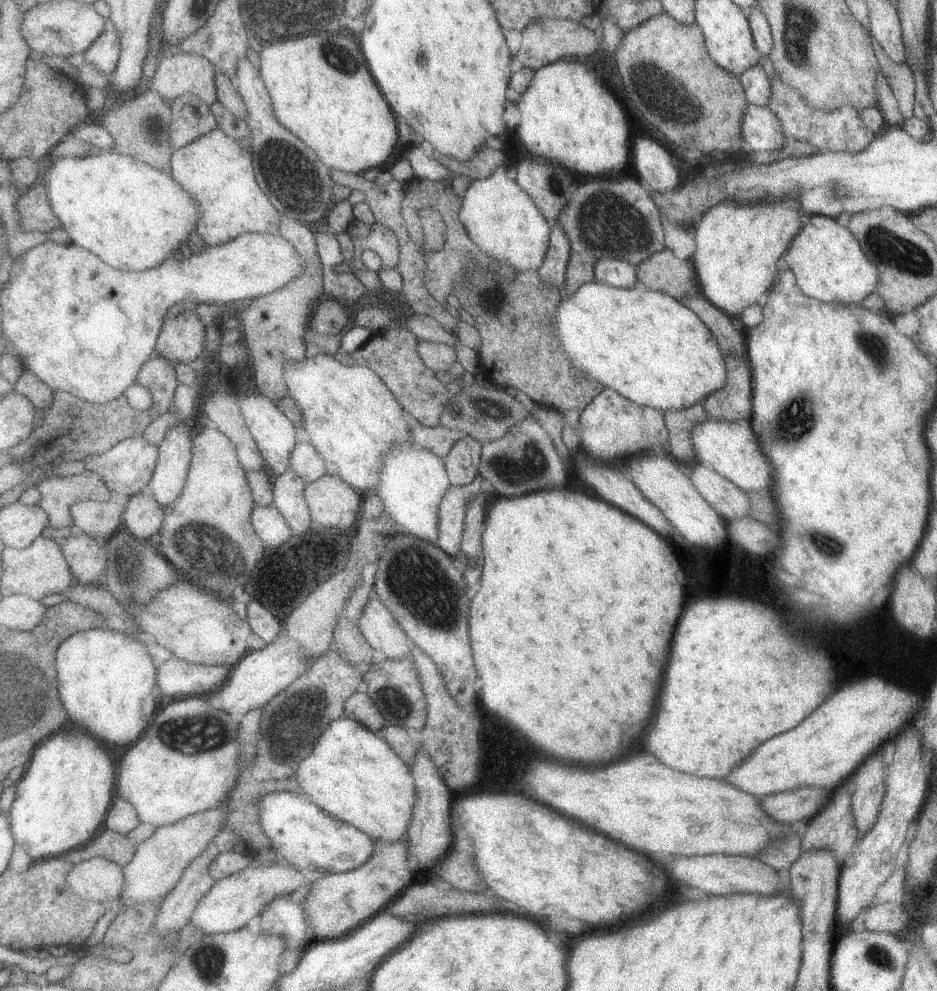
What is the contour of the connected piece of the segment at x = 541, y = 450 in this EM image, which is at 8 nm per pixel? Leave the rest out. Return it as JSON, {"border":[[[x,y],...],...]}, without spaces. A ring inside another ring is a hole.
{"border":[[[529,416],[519,426],[515,426],[505,438],[483,446],[481,454],[483,454],[483,462],[479,474],[493,484],[495,492],[501,498],[521,498],[543,490],[565,490],[567,486],[565,464],[569,466],[569,462],[561,460],[553,444],[553,436],[549,436],[541,420],[533,416]]]}

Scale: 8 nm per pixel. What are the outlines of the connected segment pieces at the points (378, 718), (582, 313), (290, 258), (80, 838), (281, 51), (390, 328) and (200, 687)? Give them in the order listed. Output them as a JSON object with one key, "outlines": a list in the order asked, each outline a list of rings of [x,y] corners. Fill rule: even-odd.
{"outlines":[[[[365,692],[353,694],[349,698],[349,702],[347,702],[347,718],[363,722],[367,728],[371,728],[377,734],[381,734],[387,728],[387,720],[385,720],[383,712],[379,710],[377,702]]],[[[595,282],[581,286],[581,290],[571,298],[565,294],[555,334],[559,334],[573,368],[653,410],[679,412],[693,408],[711,394],[719,392],[727,382],[725,354],[705,322],[673,296],[651,292],[643,286],[621,290]]],[[[243,234],[239,238],[235,238],[229,244],[223,246],[215,246],[215,248],[205,248],[205,252],[201,252],[201,256],[191,256],[187,260],[177,260],[175,256],[169,258],[167,262],[163,262],[159,268],[155,270],[147,270],[147,272],[121,272],[115,266],[103,262],[101,256],[97,256],[95,252],[91,252],[89,248],[77,246],[77,244],[55,244],[51,240],[45,240],[41,246],[31,248],[21,260],[15,260],[11,266],[11,282],[5,286],[3,296],[1,296],[1,304],[3,304],[3,330],[5,334],[11,338],[11,342],[17,346],[17,350],[23,354],[25,362],[29,364],[29,368],[43,380],[47,382],[51,388],[55,390],[65,390],[73,396],[81,396],[83,400],[91,400],[91,402],[99,402],[99,404],[107,404],[119,396],[123,396],[131,386],[137,384],[141,370],[145,368],[145,364],[149,362],[151,354],[157,352],[157,342],[161,338],[161,330],[165,328],[165,320],[167,320],[167,312],[173,304],[185,304],[187,308],[195,308],[197,304],[229,304],[235,306],[237,302],[241,302],[243,306],[249,304],[255,298],[263,298],[269,296],[285,286],[289,286],[291,282],[299,280],[307,270],[307,258],[301,256],[301,252],[293,246],[293,242],[289,242],[283,234],[273,236],[273,234]]],[[[71,730],[71,732],[63,732],[63,734],[55,734],[53,738],[47,738],[45,742],[43,742],[43,746],[41,748],[37,748],[37,752],[35,752],[35,756],[33,756],[33,764],[31,766],[27,766],[27,770],[25,770],[25,774],[23,774],[23,778],[21,778],[21,782],[19,782],[19,786],[17,786],[17,800],[13,802],[13,808],[9,810],[9,820],[11,820],[11,830],[13,830],[13,834],[15,834],[15,840],[17,840],[17,846],[19,848],[25,848],[25,852],[31,856],[31,862],[41,862],[41,860],[45,860],[45,858],[59,858],[59,856],[65,856],[65,854],[69,854],[69,852],[73,852],[73,850],[81,850],[81,848],[85,848],[89,842],[93,842],[101,832],[103,832],[103,828],[105,828],[105,824],[107,824],[107,816],[109,816],[109,810],[113,808],[113,802],[115,802],[115,796],[117,796],[117,782],[115,782],[115,778],[119,778],[117,774],[115,774],[115,768],[113,768],[113,758],[111,758],[111,754],[107,752],[107,748],[97,740],[97,738],[91,738],[91,736],[87,736],[87,734],[83,734],[83,730]]],[[[341,28],[337,34],[317,32],[269,44],[261,52],[261,72],[281,124],[315,148],[333,170],[365,174],[393,156],[399,142],[399,120],[379,90],[363,48],[355,42],[359,36],[347,36],[355,32]]],[[[391,322],[391,324],[383,324],[381,330],[373,334],[371,340],[359,350],[351,354],[339,352],[335,354],[335,358],[345,366],[373,368],[385,380],[385,384],[389,384],[389,388],[393,390],[397,400],[401,400],[401,404],[409,414],[413,414],[423,426],[437,428],[443,424],[441,418],[445,416],[445,408],[455,400],[455,388],[441,384],[441,376],[437,376],[437,372],[425,364],[419,352],[421,342],[423,340],[407,324]]],[[[181,658],[159,666],[161,692],[167,698],[201,698],[215,696],[225,686],[233,674],[233,666],[201,666]]]]}

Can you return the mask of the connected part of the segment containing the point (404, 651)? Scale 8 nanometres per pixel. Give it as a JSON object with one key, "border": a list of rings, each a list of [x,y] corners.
{"border":[[[369,602],[363,618],[359,620],[361,632],[373,644],[373,648],[387,660],[407,660],[413,658],[411,642],[395,620],[395,616],[381,602]]]}

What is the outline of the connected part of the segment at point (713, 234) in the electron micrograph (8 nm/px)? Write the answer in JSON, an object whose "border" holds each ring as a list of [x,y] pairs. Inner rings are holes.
{"border":[[[797,192],[779,202],[751,206],[727,202],[707,210],[693,226],[697,250],[689,260],[709,304],[729,314],[729,318],[741,316],[743,308],[757,304],[775,282],[779,256],[789,248],[791,238],[795,238],[801,230],[799,218]]]}

